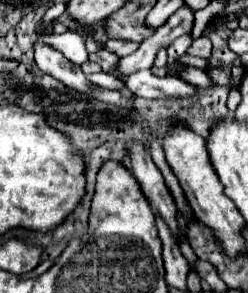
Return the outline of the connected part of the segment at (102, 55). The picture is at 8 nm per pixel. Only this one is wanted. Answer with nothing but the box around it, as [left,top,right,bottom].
[90,43,120,75]

